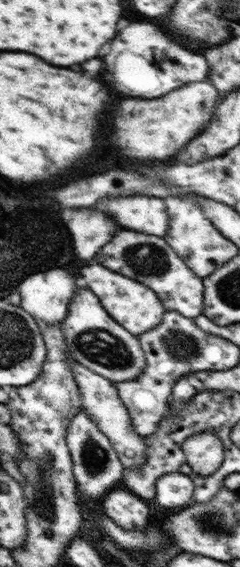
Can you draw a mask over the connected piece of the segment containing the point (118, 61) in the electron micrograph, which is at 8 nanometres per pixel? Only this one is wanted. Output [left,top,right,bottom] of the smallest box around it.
[101,20,209,98]

